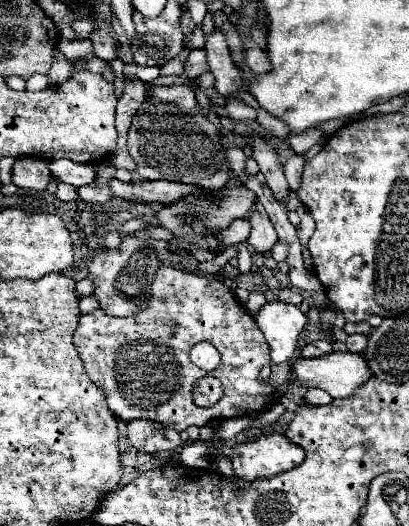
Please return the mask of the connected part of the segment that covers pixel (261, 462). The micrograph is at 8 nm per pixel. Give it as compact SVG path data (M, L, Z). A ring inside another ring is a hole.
M269 434L251 442L239 442L231 452L235 476L245 480L281 474L283 470L301 464L303 458L303 448L291 444L283 434Z

